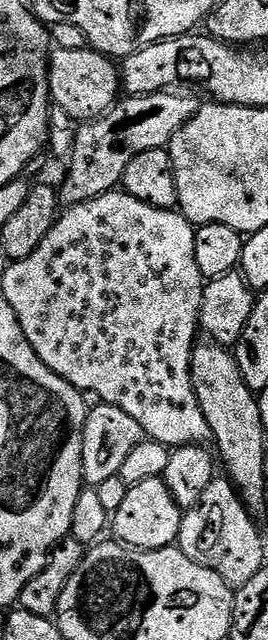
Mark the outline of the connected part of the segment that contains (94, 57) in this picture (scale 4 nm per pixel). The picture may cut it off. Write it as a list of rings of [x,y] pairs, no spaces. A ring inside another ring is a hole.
[[[57,49],[49,58],[49,95],[52,104],[67,111],[74,122],[88,123],[100,117],[117,104],[122,89],[118,66],[94,49]]]

